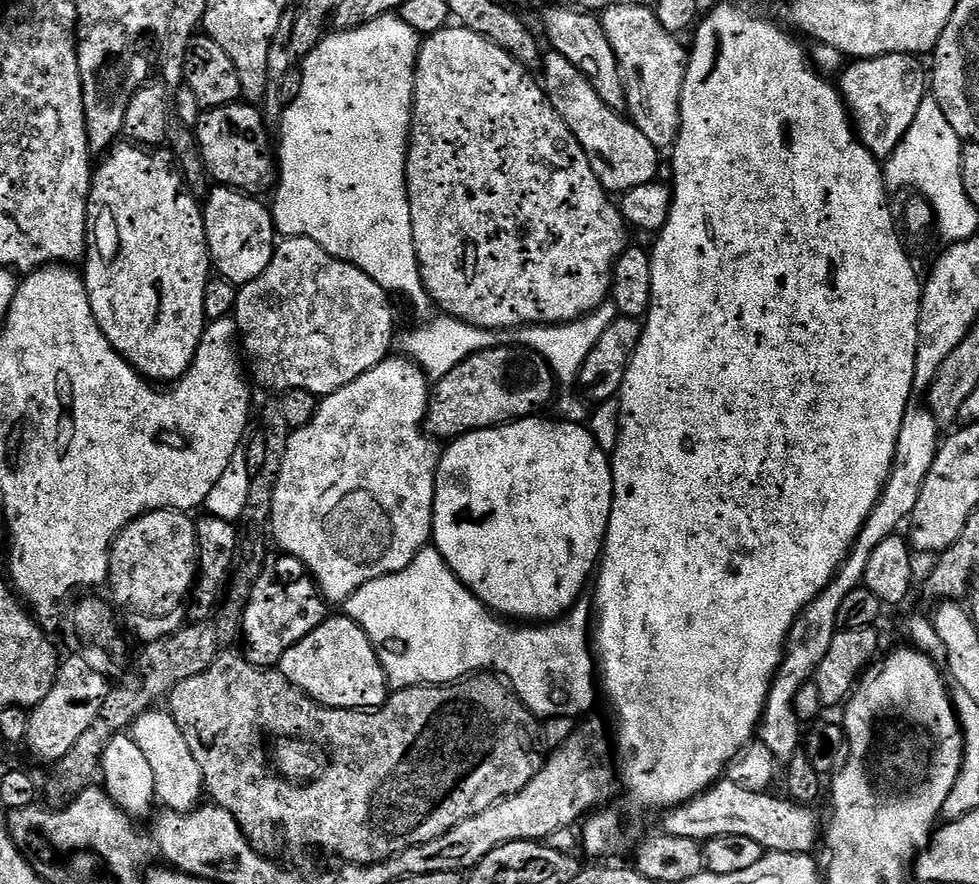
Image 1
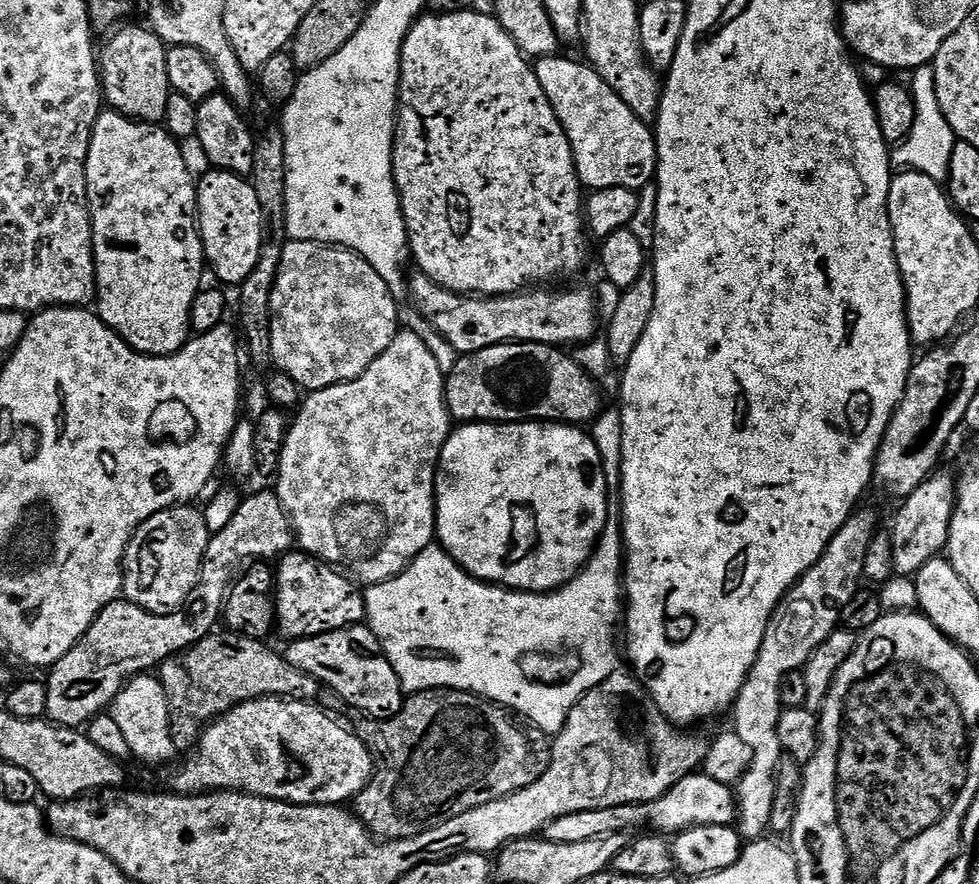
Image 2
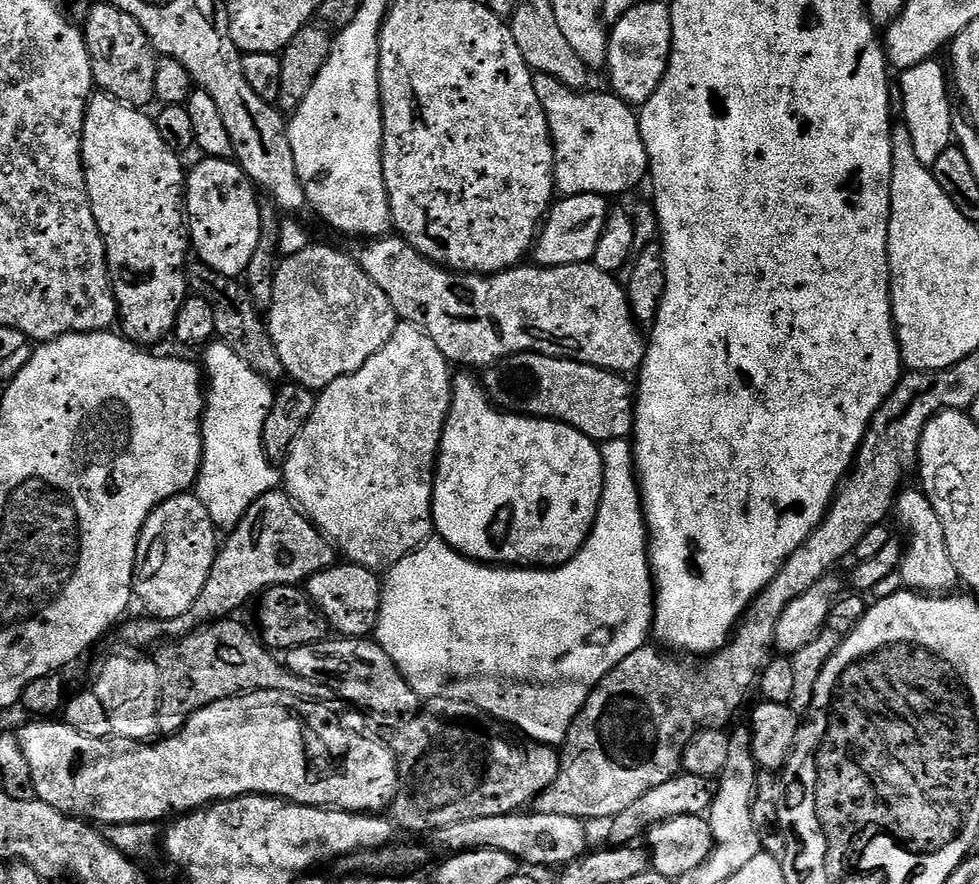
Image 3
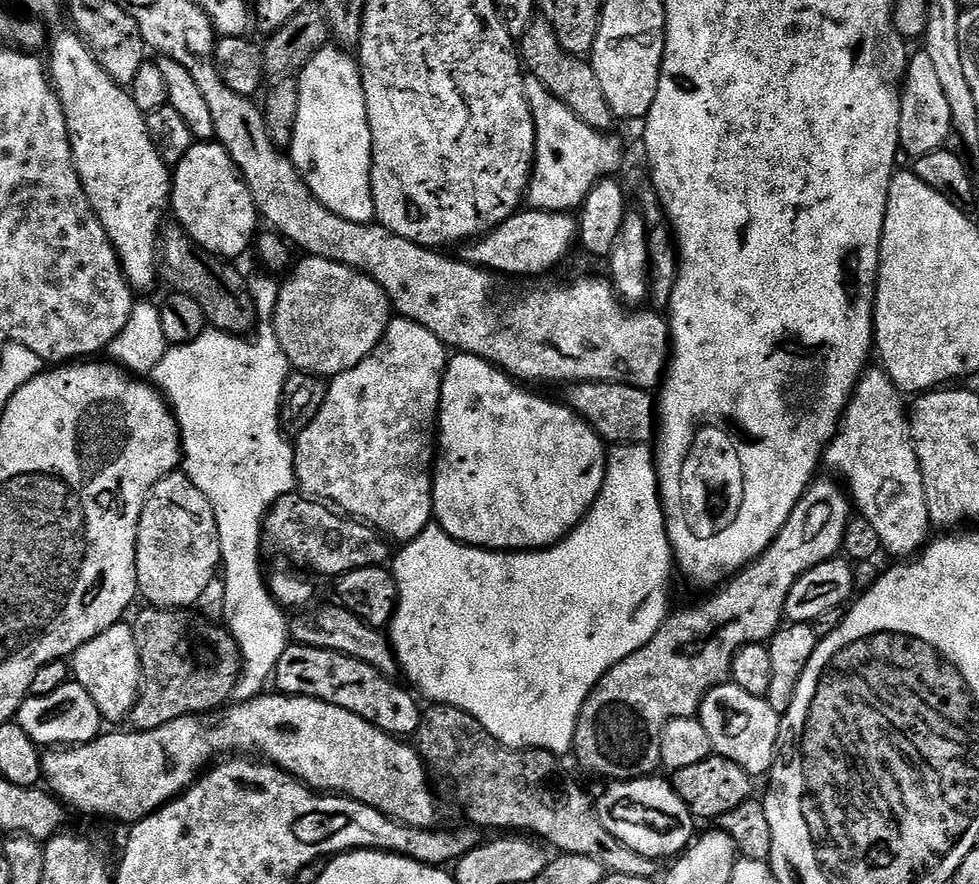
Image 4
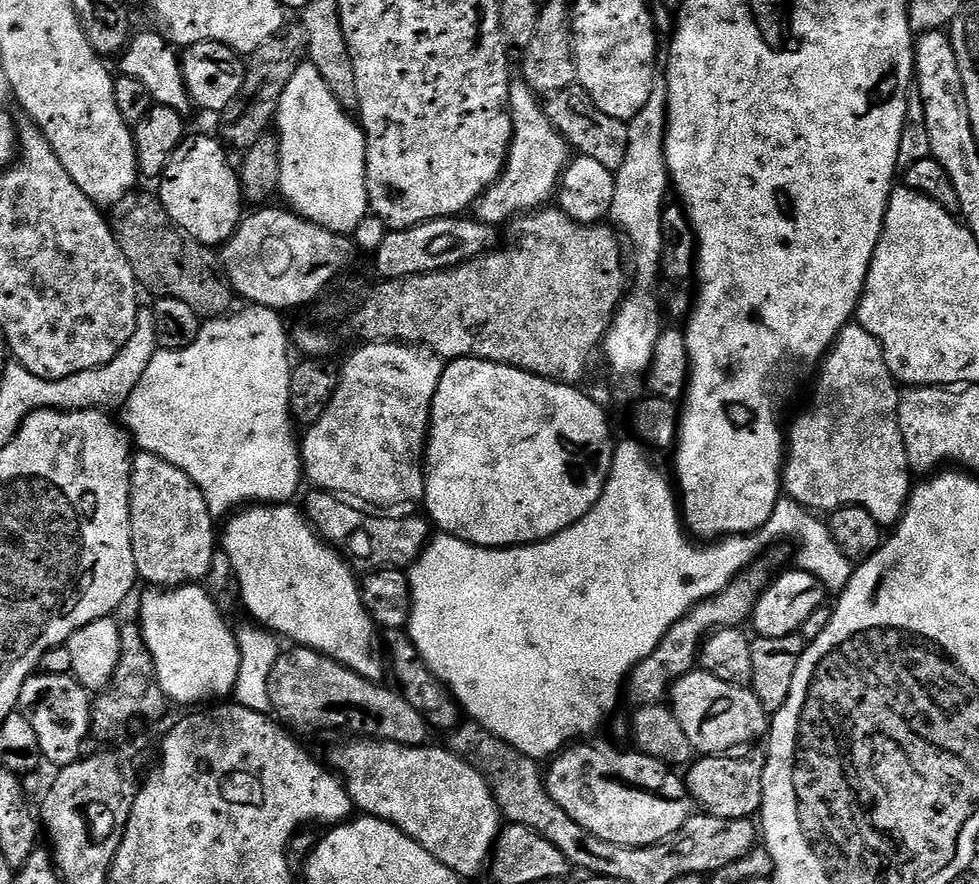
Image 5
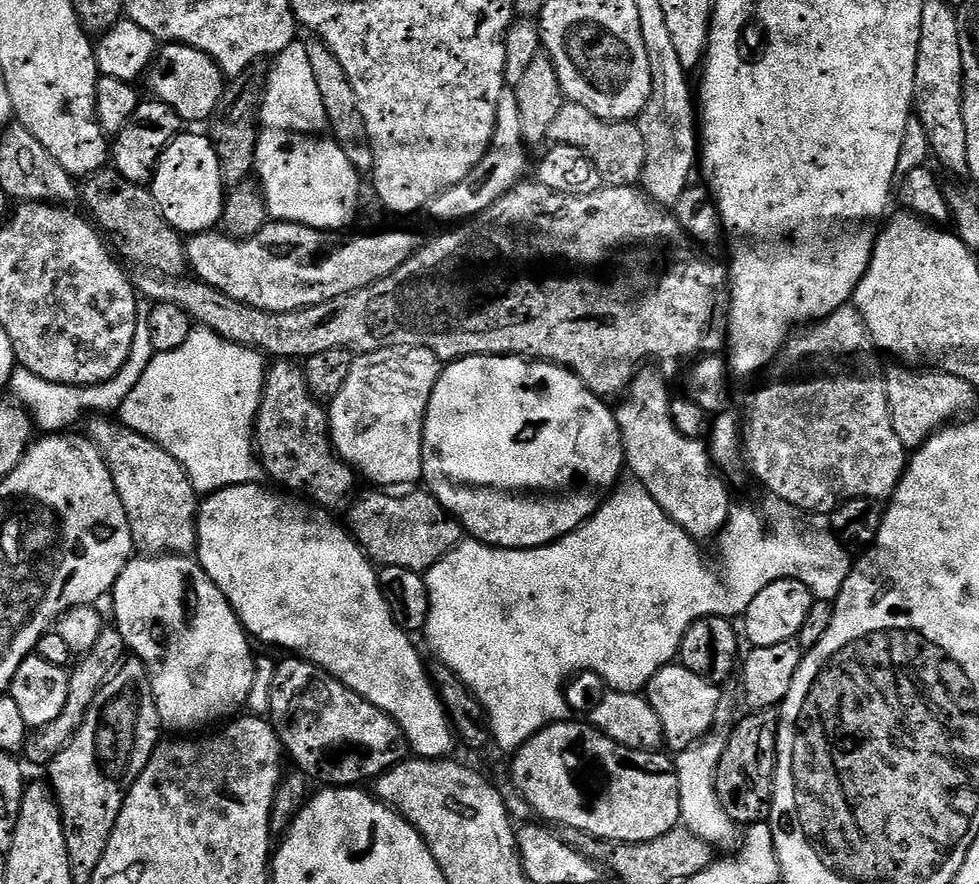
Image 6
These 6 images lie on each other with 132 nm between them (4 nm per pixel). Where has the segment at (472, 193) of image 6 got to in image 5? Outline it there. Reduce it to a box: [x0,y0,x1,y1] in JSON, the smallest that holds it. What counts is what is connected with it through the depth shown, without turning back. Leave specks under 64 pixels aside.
[474,78,570,226]

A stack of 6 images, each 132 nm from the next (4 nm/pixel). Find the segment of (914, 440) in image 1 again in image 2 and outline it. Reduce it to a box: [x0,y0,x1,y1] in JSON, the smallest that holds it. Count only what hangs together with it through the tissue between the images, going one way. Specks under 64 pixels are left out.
[734,510,877,841]

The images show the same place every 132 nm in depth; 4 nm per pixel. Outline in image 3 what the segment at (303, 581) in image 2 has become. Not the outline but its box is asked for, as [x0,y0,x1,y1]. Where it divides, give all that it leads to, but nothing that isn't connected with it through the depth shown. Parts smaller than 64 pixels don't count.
[306,562,381,638]

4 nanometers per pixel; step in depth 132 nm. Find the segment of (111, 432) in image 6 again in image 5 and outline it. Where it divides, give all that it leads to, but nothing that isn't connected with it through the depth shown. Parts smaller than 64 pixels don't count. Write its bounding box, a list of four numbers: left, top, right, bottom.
[130,451,218,590]

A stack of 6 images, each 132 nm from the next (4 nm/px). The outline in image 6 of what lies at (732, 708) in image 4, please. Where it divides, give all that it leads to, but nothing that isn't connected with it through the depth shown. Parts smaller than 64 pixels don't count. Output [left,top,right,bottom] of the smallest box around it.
[646,662,721,754]

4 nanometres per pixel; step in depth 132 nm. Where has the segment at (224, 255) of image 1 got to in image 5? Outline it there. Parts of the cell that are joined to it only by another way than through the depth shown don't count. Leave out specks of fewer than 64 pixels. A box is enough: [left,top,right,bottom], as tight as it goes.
[158,135,246,246]

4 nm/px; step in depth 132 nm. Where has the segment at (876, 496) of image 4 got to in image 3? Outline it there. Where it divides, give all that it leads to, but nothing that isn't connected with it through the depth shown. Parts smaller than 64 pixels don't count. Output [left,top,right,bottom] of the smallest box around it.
[894,487,960,594]

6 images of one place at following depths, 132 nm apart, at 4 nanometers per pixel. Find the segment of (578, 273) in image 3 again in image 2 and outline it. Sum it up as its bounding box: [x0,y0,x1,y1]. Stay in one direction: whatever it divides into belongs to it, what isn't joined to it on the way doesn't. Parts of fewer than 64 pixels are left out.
[410,274,598,354]

